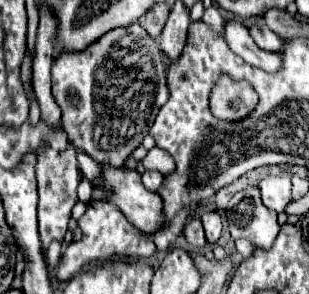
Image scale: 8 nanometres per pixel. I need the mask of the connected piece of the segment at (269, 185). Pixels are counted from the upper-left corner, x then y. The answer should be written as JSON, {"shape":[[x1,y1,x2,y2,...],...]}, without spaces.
{"shape":[[266,176,260,182,262,202,276,212,284,212,284,208,292,202,292,182,290,176]]}

